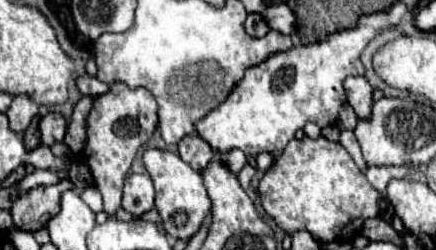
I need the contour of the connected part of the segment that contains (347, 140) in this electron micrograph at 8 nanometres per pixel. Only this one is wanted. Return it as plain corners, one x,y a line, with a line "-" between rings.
343,130
341,132
341,138
339,138
339,144
343,144
343,148
351,154
351,158
355,160
355,164
359,166
359,170
365,172
367,170
367,164
365,164
363,156
361,156
361,148
359,148
359,142
355,140
355,134
351,130

